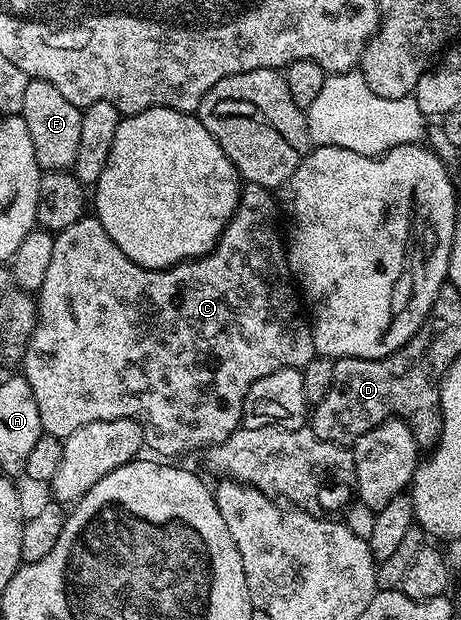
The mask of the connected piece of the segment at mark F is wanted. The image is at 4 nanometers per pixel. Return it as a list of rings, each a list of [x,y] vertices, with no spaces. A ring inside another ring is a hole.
[[[33,78],[27,79],[24,90],[24,106],[21,113],[32,134],[32,150],[36,150],[36,162],[39,168],[47,172],[65,172],[73,169],[76,154],[80,154],[80,122],[82,109],[76,107],[52,82]]]

